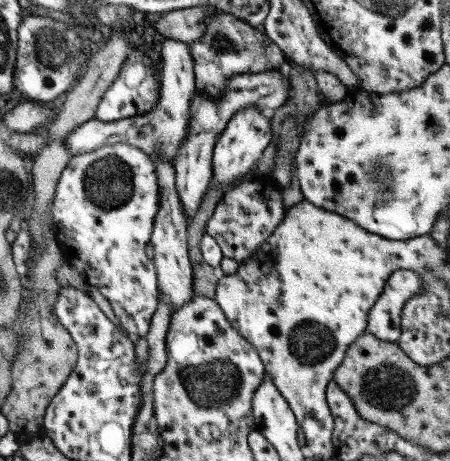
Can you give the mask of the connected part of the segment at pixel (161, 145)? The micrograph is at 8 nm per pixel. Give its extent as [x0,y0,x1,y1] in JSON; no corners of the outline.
[66,37,195,161]

